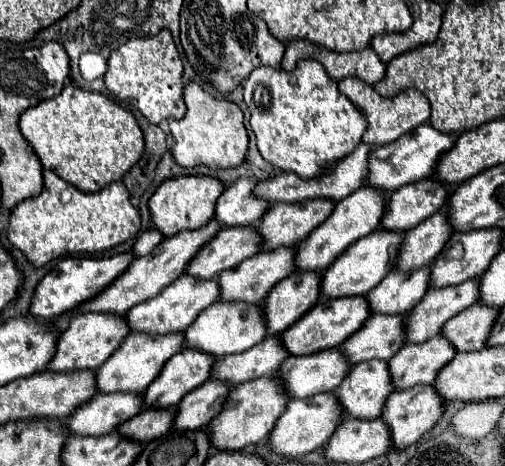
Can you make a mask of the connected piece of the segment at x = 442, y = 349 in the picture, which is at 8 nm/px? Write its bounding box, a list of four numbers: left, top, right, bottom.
[388,335,456,391]

